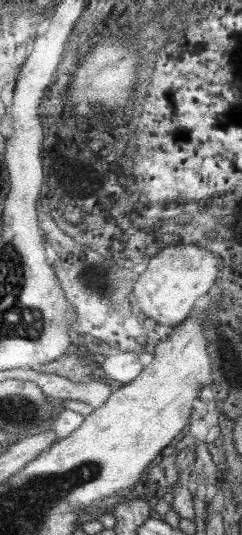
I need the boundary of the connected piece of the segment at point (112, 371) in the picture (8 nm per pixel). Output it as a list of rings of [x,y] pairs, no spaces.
[[[111,352],[99,360],[107,379],[116,386],[130,383],[143,368],[136,352]]]

